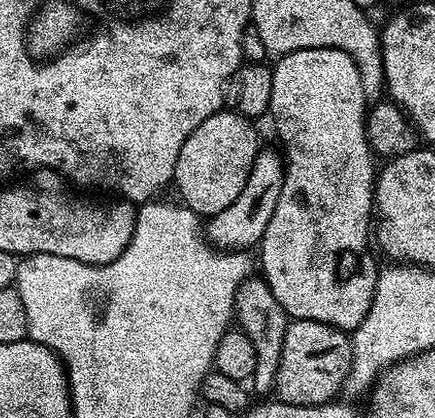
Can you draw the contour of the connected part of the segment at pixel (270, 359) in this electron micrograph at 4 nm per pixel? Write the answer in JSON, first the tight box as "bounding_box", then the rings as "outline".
{"bounding_box":[235,276,290,398],"outline":[[[251,276],[248,277],[247,280],[244,281],[244,284],[242,287],[239,288],[239,290],[236,292],[236,300],[235,300],[235,306],[236,306],[236,315],[235,315],[235,321],[237,322],[237,325],[239,326],[239,329],[243,331],[246,334],[246,338],[250,338],[250,346],[254,346],[254,358],[256,361],[254,362],[254,374],[252,375],[252,379],[250,381],[251,387],[254,389],[256,387],[256,392],[260,398],[268,398],[273,395],[275,386],[276,386],[276,375],[278,374],[278,362],[282,358],[282,338],[286,338],[286,330],[288,329],[289,323],[290,323],[290,317],[288,313],[286,312],[285,308],[281,306],[281,303],[278,302],[278,300],[275,298],[273,291],[270,290],[267,283],[265,283],[263,277],[260,276]]]}

